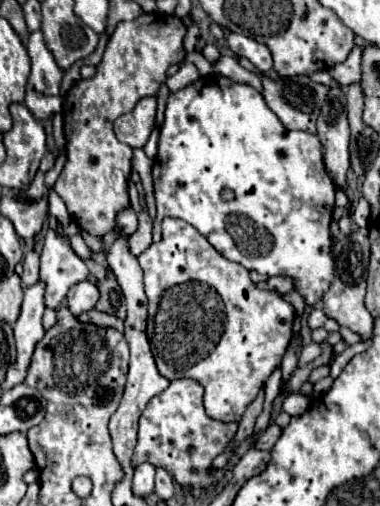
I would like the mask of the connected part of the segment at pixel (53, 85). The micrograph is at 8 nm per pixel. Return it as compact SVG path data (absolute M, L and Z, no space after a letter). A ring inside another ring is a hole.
M34 31L30 35L26 51L32 65L26 88L40 91L44 95L58 95L64 71L58 69L56 61L52 59L52 53L46 49L42 31Z

